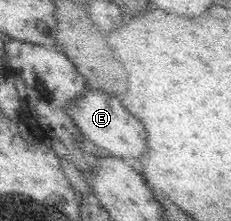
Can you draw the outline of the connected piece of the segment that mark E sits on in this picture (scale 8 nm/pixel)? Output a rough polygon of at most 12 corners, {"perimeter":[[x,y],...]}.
{"perimeter":[[88,88],[66,113],[85,140],[144,170],[148,133],[106,92]]}

